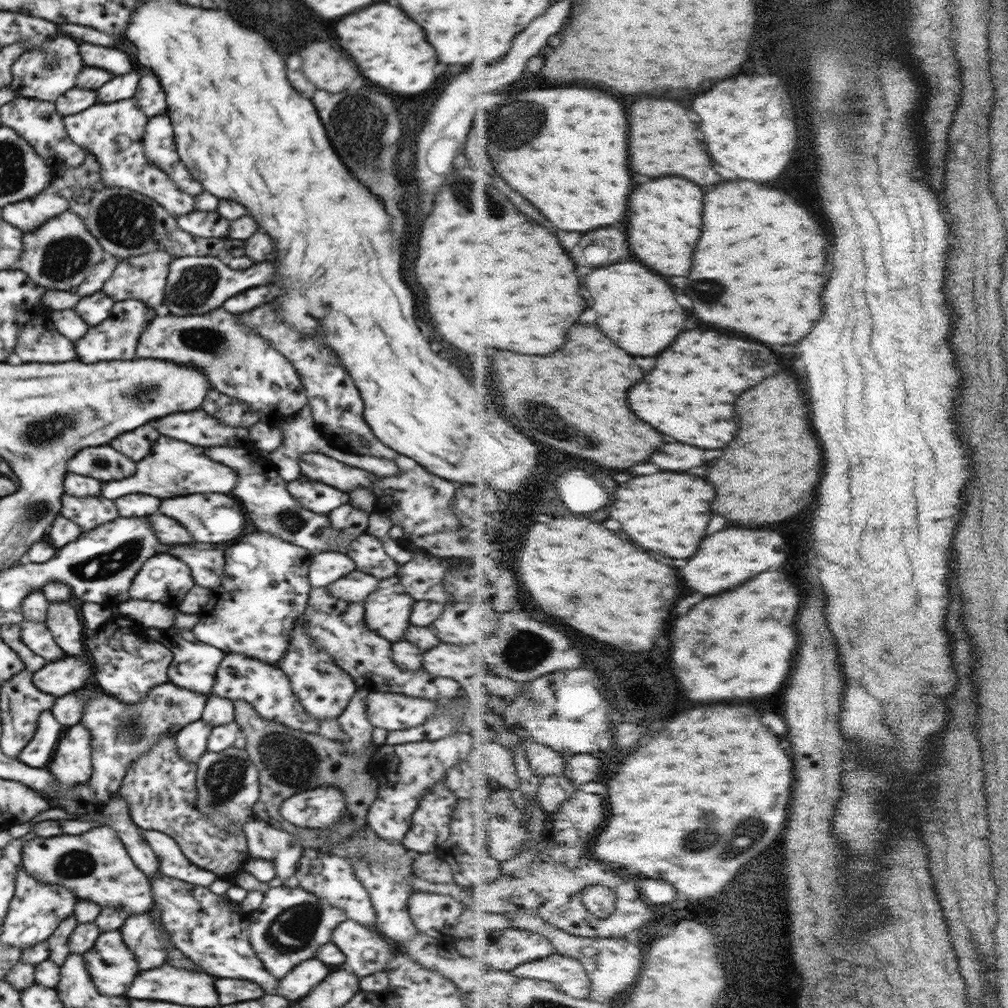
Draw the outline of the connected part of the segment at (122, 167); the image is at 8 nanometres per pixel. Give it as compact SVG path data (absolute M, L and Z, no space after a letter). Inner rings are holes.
M134 98L111 103L96 103L82 112L63 117L70 140L88 149L100 164L100 179L106 187L126 188L158 203L175 219L195 210L196 197L178 187L164 171L150 164L143 151L143 136L147 117Z

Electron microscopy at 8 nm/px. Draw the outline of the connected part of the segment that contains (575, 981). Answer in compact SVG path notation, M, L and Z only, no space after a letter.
M558 952L548 959L524 963L514 970L518 978L538 978L556 983L564 992L579 999L592 994L592 980L582 960Z

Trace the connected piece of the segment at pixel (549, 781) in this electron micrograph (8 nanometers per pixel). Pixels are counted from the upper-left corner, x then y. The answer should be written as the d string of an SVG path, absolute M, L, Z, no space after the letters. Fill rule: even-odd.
M566 773L561 775L545 776L539 779L541 783L540 800L548 813L558 812L564 802L570 801L578 792L578 785Z

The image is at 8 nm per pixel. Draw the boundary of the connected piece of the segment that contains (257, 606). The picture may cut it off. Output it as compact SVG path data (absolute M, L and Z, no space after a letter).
M260 531L242 538L223 553L226 558L226 580L212 591L204 610L197 613L198 622L191 631L197 640L222 650L225 655L244 655L262 663L276 665L288 651L296 619L306 610L311 587L308 571L313 555L306 548Z

